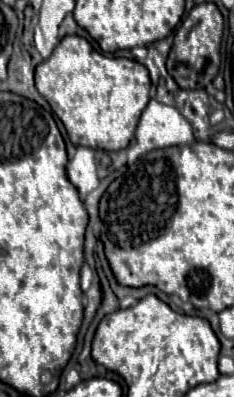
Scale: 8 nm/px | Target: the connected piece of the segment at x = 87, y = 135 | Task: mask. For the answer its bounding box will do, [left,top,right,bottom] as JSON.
[36,34,150,150]

